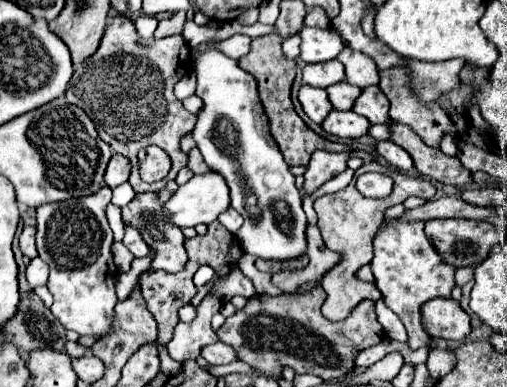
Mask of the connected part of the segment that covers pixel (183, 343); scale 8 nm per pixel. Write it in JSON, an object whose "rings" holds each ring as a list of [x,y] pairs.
{"rings":[[[207,295],[197,307],[197,317],[191,323],[179,323],[175,327],[175,335],[165,347],[169,357],[173,357],[175,361],[197,359],[201,347],[219,341],[215,331],[211,329],[211,315],[219,311],[219,305],[219,299]]]}

